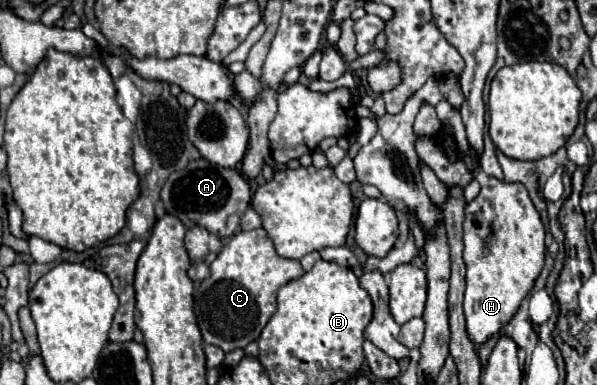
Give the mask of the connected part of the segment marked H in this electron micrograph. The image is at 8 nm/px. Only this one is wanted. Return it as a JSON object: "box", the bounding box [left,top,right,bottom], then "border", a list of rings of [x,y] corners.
{"box":[464,178,544,348],"border":[[[490,178],[478,198],[466,206],[464,220],[464,316],[468,338],[476,348],[512,320],[544,268],[544,254],[544,226],[526,188]]]}

